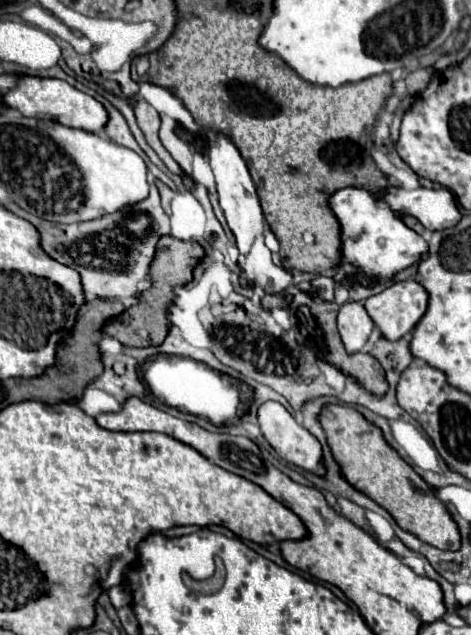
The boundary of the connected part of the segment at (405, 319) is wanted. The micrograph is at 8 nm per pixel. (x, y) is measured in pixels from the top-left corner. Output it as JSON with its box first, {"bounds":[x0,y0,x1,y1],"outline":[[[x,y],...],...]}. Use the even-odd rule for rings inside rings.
{"bounds":[365,279,429,341],"outline":[[[409,279],[409,281],[397,281],[393,285],[389,285],[387,289],[383,289],[377,295],[371,295],[365,301],[367,313],[371,315],[371,319],[375,321],[375,325],[381,329],[383,337],[387,337],[389,341],[399,341],[403,337],[407,337],[415,325],[421,321],[421,317],[425,315],[429,305],[429,293],[425,291],[423,285],[419,285],[417,281]]]}

